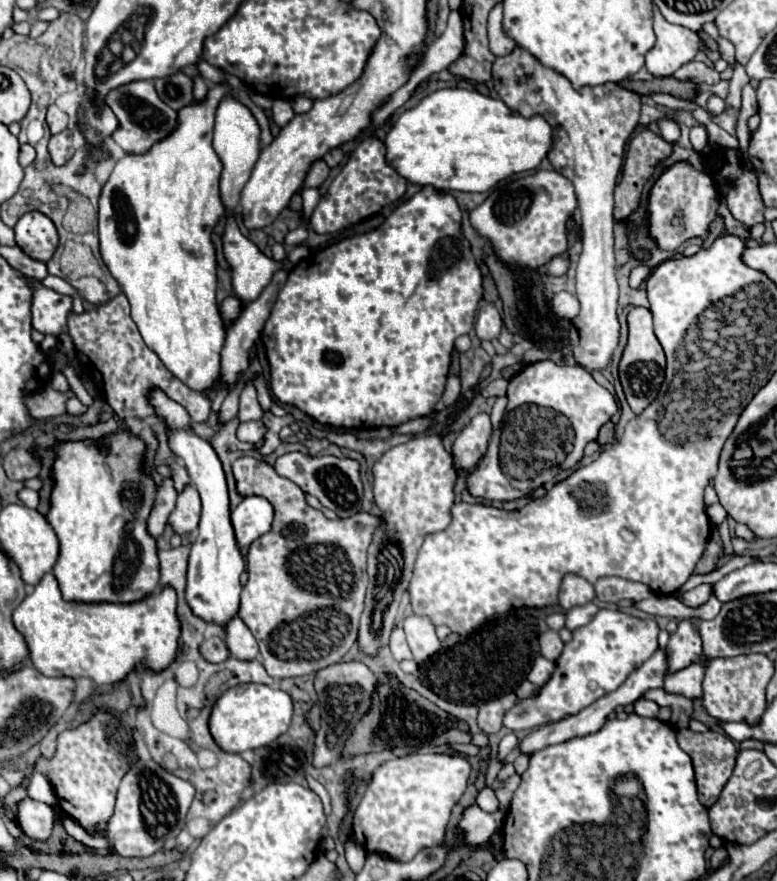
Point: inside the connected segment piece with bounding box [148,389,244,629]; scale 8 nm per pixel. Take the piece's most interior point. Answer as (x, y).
(213, 586)

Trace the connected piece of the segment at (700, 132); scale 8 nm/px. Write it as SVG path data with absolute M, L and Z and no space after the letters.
M692 127L690 129L690 141L694 145L696 151L702 151L708 145L708 137L706 137L706 129L704 127Z

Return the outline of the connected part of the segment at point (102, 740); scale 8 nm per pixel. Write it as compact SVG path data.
M100 709L86 723L62 731L58 735L54 757L46 759L40 755L32 767L32 773L26 775L20 785L28 789L34 773L44 775L46 781L52 785L62 811L70 815L86 833L102 837L114 813L118 785L136 761L138 751L132 737L132 727L128 727L126 717L116 711Z

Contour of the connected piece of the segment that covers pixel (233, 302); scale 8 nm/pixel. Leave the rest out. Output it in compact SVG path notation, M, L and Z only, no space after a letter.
M226 297L222 307L220 307L220 313L222 313L224 321L236 321L240 311L242 311L242 303L236 297Z

